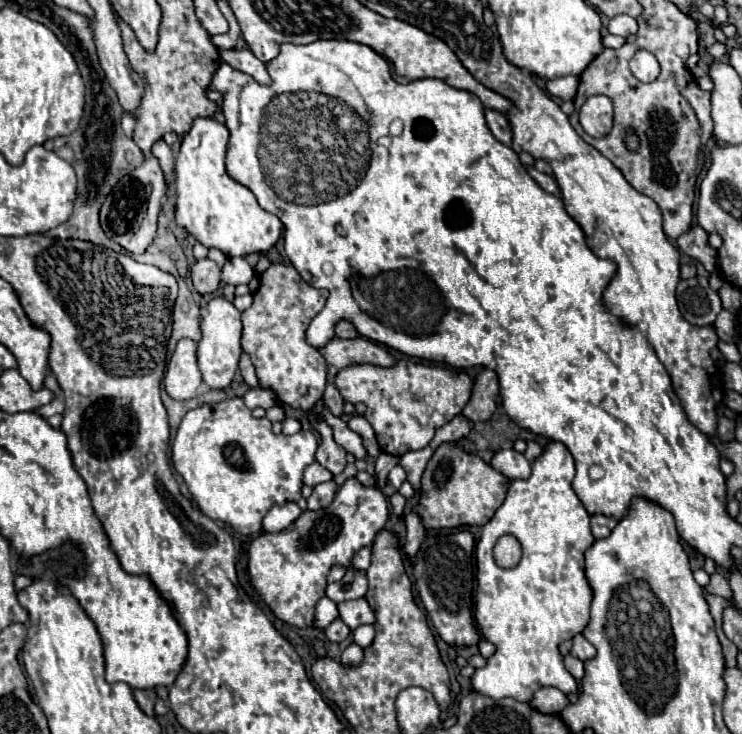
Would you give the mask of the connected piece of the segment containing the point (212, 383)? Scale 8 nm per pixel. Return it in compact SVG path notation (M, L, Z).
M218 296L210 300L208 314L202 318L202 340L198 342L198 366L202 372L202 380L210 390L228 388L238 370L238 358L242 354L242 348L240 348L242 322L238 314L240 312L234 308L232 302Z

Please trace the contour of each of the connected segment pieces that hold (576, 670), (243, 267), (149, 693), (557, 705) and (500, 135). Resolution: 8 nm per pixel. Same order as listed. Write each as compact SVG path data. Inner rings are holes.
M566 654L566 656L564 656L564 666L566 666L566 670L568 670L576 680L580 680L580 678L584 676L584 666L582 666L582 662L580 662L578 658Z
M228 258L222 266L222 282L226 284L248 284L254 278L254 270L244 258Z
M134 690L134 698L146 716L154 716L154 702L156 702L154 690Z
M540 688L530 704L544 714L560 714L562 708L566 708L570 702L568 696L558 688Z
M486 110L484 114L486 114L486 124L488 124L492 136L498 142L508 146L510 140L512 140L512 132L510 132L510 124L508 124L506 116L502 112L498 112L498 110Z

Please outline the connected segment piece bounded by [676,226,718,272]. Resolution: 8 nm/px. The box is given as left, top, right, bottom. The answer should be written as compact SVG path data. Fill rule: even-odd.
M692 226L690 232L684 232L682 236L678 236L676 242L678 242L678 248L684 254L688 254L690 258L702 262L708 272L714 272L718 268L716 250L712 250L708 246L708 234L700 226Z

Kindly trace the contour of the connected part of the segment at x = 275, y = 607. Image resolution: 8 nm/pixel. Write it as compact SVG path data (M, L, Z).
M350 478L344 482L344 486L336 492L336 498L330 506L322 510L306 510L302 516L290 524L290 528L270 534L262 532L258 538L250 542L248 548L248 574L250 582L256 588L256 592L262 596L262 600L270 606L270 610L284 622L306 628L312 626L314 620L314 606L324 596L326 590L326 576L332 566L350 566L354 554L362 548L374 542L376 534L384 528L388 520L388 502L386 496L378 488L366 488L356 478Z

